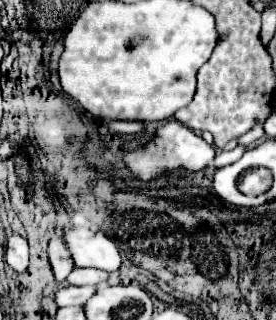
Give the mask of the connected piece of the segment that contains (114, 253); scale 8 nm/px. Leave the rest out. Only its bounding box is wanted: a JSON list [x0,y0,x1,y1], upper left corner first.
[65,229,121,273]

